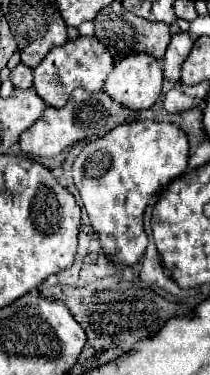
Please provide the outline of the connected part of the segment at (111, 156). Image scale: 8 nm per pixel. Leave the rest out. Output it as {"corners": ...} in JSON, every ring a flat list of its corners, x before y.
{"corners":[[156,121,122,123,102,139,88,143,76,157,72,175,88,211,92,229,98,233,104,255,120,265,130,267,142,259,148,237,144,231,144,209,160,187,180,177,188,165,188,139,176,125]]}

